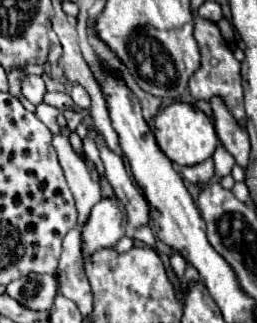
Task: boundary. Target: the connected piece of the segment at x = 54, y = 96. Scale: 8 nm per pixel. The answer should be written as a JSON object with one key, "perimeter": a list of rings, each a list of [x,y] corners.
{"perimeter":[[[47,93],[45,95],[45,103],[53,105],[57,109],[73,109],[73,99],[67,93]]]}

